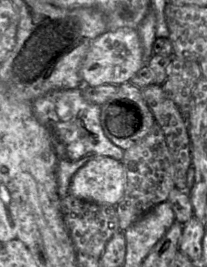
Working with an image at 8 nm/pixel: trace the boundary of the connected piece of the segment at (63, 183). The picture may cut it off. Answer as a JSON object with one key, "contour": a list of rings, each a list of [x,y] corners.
{"contour":[[[80,88],[51,91],[32,102],[32,111],[48,129],[57,155],[57,191],[60,198],[69,195],[74,174],[88,161],[97,157],[111,157],[121,161],[124,156],[124,150],[114,145],[102,129],[100,107],[86,101]]]}

